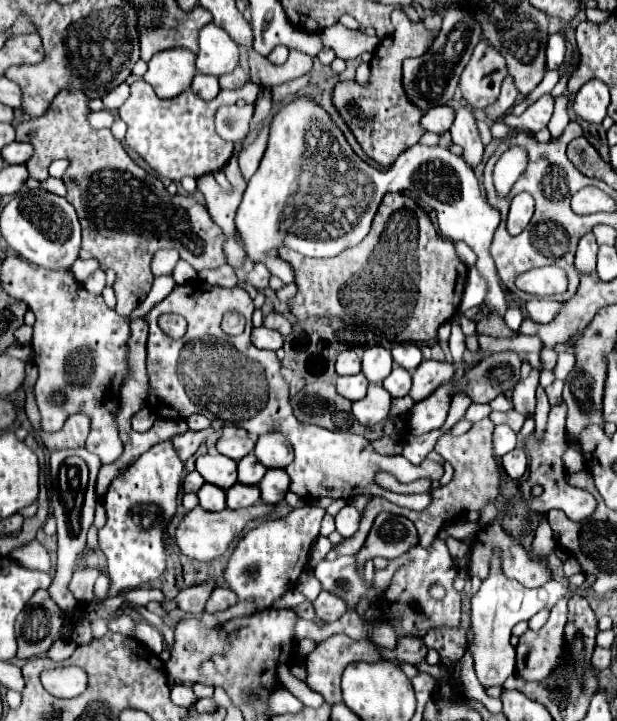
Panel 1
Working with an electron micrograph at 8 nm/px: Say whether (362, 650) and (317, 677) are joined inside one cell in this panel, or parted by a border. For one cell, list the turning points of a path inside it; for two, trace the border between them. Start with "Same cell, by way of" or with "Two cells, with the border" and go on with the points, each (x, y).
Same cell, by way of (337, 664)

